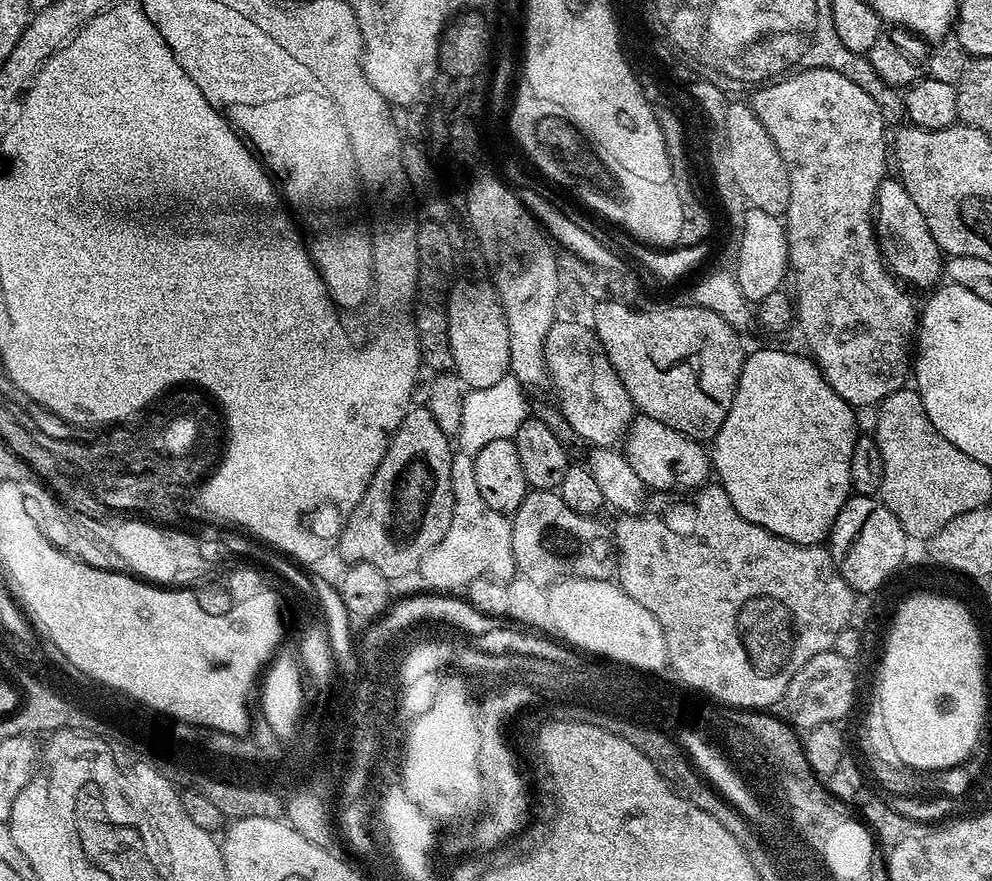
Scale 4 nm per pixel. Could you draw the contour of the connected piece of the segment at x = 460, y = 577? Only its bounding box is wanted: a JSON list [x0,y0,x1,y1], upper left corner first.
[418,451,517,594]

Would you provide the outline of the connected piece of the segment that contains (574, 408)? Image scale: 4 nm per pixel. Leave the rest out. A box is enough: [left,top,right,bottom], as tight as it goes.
[545,320,634,447]

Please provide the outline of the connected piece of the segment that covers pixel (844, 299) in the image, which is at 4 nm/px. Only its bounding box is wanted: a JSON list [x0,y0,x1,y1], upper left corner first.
[750,68,918,409]

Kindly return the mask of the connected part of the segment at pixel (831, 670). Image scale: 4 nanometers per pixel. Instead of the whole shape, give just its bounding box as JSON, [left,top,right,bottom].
[782,651,856,730]

